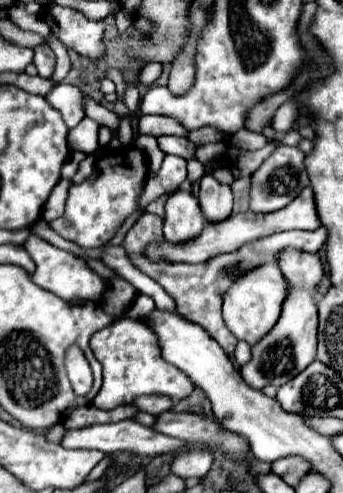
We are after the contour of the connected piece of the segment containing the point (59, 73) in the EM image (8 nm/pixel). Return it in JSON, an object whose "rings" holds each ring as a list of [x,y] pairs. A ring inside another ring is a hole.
{"rings":[[[54,35],[50,37],[50,43],[48,43],[48,45],[50,45],[52,51],[56,53],[56,69],[54,69],[52,77],[50,77],[50,81],[56,85],[56,83],[60,83],[60,81],[68,75],[68,71],[70,71],[70,59],[68,59],[66,47],[64,47]]]}

